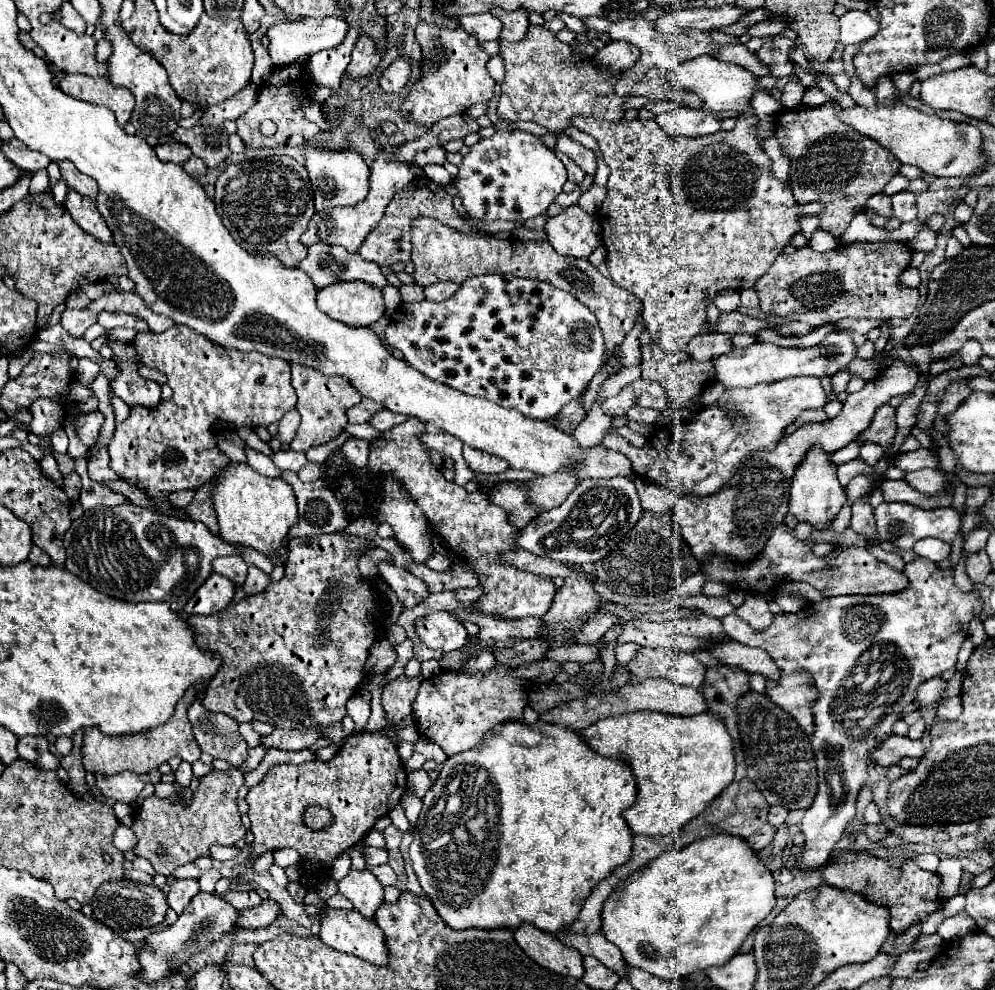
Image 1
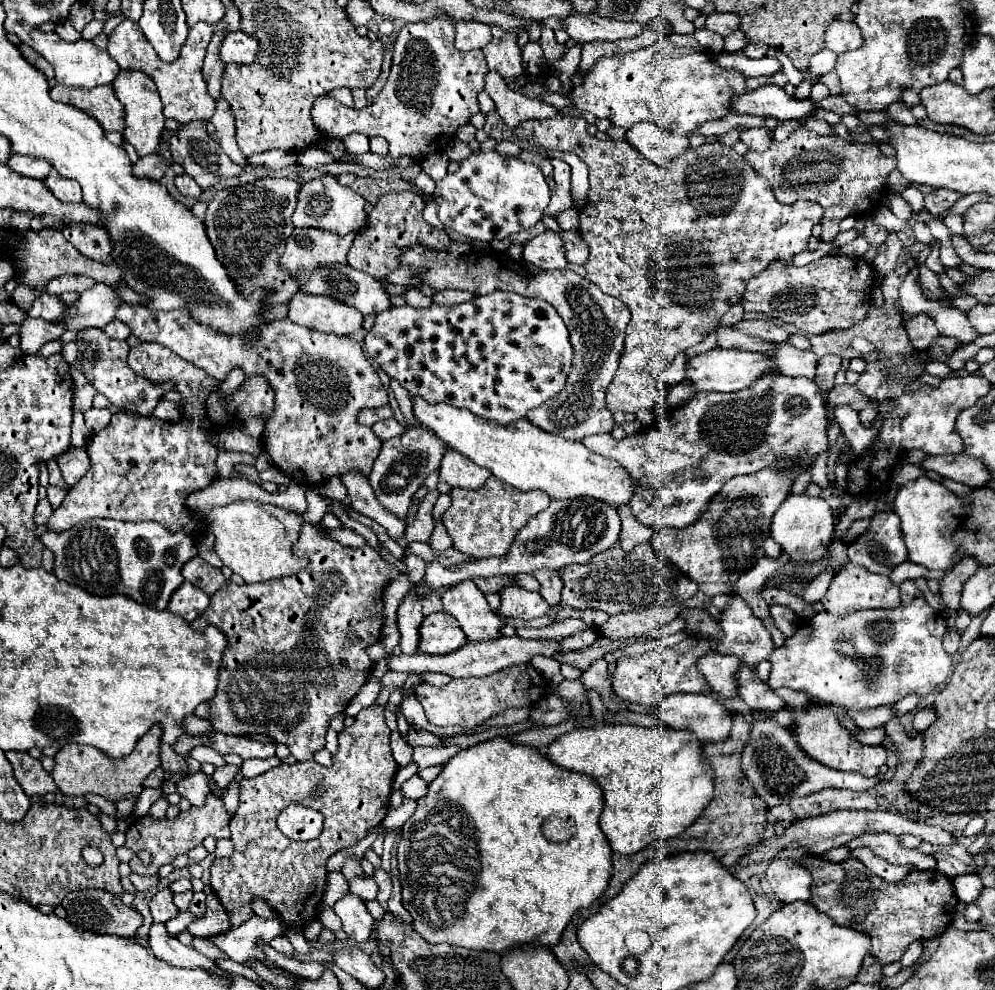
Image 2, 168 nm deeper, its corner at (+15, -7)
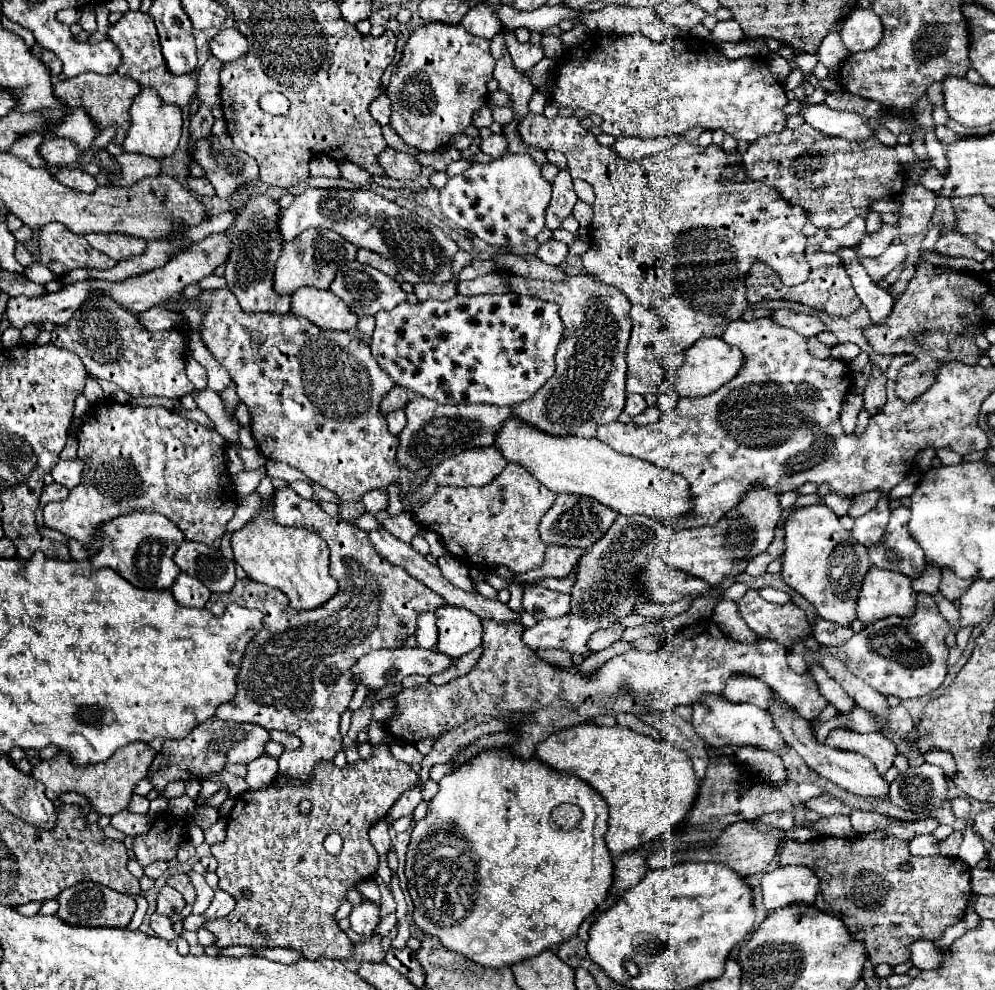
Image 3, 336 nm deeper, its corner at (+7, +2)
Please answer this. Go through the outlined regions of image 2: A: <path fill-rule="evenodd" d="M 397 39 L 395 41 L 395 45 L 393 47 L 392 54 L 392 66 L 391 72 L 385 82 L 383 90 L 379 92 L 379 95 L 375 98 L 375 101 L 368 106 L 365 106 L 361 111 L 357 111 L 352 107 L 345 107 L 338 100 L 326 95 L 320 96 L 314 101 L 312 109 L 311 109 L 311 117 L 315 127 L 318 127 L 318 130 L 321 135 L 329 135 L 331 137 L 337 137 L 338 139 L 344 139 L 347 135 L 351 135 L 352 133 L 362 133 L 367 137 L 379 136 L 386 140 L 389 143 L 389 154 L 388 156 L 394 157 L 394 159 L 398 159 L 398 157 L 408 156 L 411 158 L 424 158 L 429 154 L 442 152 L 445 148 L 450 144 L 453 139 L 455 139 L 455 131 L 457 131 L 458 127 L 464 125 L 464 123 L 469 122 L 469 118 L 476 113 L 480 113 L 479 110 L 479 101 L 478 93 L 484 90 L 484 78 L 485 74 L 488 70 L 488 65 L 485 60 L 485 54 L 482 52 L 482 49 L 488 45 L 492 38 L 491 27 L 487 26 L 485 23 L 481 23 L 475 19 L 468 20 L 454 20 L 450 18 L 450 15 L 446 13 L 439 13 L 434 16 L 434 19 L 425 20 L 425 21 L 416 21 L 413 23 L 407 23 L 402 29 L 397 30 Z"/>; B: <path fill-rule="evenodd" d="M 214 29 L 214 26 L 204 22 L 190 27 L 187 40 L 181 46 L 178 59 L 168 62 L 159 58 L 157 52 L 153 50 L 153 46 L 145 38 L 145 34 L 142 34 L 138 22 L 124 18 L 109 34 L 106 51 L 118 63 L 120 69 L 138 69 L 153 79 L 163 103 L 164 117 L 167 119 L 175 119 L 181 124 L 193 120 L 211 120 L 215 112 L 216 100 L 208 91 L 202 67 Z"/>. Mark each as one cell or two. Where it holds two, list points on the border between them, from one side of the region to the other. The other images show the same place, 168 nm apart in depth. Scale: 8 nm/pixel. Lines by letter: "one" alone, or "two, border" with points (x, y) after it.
A: two, border (454, 20), (454, 46), (460, 50), (476, 48), (481, 50)
B: one

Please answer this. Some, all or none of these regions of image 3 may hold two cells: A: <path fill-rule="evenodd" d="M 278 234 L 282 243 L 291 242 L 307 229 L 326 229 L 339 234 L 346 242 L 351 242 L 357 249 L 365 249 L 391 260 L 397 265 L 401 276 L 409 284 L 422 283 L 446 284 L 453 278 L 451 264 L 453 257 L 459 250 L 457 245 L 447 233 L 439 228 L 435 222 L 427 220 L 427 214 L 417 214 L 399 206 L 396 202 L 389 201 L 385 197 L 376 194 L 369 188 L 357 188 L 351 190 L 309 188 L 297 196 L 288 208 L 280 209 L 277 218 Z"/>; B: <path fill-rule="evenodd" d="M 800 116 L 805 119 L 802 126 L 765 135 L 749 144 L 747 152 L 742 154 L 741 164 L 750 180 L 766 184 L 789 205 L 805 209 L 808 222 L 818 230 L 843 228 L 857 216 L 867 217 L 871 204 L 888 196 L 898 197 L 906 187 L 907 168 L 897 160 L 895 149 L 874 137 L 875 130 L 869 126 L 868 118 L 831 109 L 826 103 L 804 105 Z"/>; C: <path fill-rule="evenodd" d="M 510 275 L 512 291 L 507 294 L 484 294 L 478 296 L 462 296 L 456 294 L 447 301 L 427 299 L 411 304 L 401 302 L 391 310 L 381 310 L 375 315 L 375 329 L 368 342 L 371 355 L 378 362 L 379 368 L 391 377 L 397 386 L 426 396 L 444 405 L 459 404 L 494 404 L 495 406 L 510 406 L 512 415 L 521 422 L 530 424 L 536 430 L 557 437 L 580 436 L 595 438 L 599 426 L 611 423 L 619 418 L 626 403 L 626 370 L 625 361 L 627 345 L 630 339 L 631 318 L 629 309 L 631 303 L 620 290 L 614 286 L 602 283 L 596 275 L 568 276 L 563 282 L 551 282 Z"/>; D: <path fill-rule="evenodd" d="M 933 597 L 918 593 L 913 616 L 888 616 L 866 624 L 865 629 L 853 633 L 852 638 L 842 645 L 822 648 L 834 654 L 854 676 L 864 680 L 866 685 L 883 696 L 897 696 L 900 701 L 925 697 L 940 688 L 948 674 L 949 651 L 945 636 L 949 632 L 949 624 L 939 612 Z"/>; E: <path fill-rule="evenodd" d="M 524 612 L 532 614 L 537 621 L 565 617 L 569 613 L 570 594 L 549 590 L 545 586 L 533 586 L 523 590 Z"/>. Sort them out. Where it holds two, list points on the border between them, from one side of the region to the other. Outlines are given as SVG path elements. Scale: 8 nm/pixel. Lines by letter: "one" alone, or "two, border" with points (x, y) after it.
A: one
B: two, border (805, 123), (827, 135), (841, 137), (846, 140), (860, 141), (873, 137)
C: two, border (512, 291), (554, 303), (563, 327), (554, 355), (553, 373), (513, 410)
D: one
E: one

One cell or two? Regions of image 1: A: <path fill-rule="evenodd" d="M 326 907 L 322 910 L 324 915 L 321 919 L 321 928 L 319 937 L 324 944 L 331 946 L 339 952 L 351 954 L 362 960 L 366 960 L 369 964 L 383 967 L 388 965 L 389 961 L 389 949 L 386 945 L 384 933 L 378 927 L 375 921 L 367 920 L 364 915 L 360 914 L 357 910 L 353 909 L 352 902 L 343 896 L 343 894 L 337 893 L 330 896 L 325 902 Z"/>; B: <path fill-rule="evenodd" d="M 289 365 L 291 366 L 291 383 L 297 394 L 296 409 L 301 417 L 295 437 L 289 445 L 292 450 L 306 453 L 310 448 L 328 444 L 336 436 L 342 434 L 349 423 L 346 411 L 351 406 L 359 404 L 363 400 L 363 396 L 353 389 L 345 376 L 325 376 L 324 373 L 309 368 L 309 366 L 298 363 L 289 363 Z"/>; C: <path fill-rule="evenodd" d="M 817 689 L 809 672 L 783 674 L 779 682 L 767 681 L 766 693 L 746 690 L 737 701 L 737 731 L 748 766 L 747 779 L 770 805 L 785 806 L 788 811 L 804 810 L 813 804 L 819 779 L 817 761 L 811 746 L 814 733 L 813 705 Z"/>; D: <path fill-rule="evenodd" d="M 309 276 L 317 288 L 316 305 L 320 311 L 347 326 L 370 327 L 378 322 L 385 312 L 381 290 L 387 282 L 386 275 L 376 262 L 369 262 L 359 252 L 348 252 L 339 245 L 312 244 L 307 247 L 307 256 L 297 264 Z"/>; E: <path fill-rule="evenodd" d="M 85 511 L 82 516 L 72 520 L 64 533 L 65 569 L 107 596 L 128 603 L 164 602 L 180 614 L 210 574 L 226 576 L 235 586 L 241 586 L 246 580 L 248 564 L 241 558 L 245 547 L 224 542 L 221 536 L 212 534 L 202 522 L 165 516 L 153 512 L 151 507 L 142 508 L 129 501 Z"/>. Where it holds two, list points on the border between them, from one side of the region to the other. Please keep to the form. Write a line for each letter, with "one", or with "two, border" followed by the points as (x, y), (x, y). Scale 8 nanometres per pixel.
A: two, border (326, 907), (339, 909), (352, 909)
B: one
C: two, border (766, 692), (788, 713), (810, 737)
D: two, border (317, 289), (340, 281), (359, 280), (373, 285), (380, 290)
E: two, border (240, 555), (231, 553), (216, 557), (210, 563), (213, 572)

